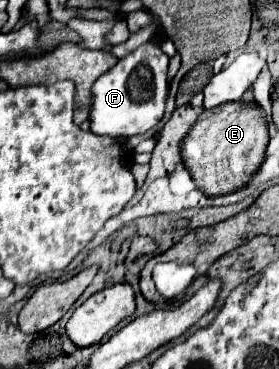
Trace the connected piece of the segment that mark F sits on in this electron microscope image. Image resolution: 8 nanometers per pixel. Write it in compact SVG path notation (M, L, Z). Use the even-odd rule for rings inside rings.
M138 46L126 58L118 60L114 68L102 74L90 96L90 130L102 136L112 136L124 140L134 134L144 134L152 130L164 116L164 106L168 98L168 56L158 46Z

